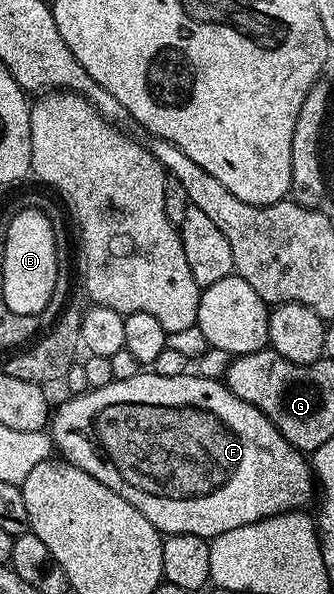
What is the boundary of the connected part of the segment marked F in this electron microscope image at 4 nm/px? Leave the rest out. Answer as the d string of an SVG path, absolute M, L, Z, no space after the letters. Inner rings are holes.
M149 370L139 371L136 378L114 379L108 386L91 388L82 395L71 395L59 408L57 405L53 409L52 419L48 425L48 435L54 441L54 447L60 453L61 459L82 468L88 474L96 477L104 486L108 486L108 490L120 494L120 498L124 498L129 504L136 506L136 510L140 510L140 514L144 514L144 518L148 518L148 522L152 522L152 526L157 532L166 536L196 534L213 538L224 534L225 531L236 530L237 527L260 522L261 519L280 512L305 509L305 504L310 499L313 501L316 496L316 481L311 461L298 449L293 448L280 434L280 430L276 430L276 426L272 426L269 418L260 410L256 410L256 406L236 398L236 394L232 394L221 379L210 379L195 374L176 378L160 378L160 374Z

